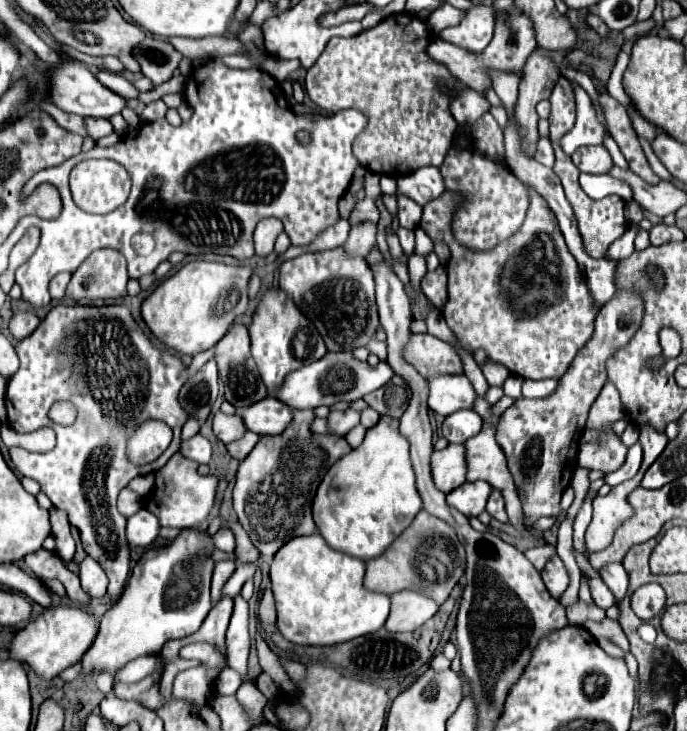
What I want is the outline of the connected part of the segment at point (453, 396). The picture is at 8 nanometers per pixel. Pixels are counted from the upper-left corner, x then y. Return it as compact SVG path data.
M433 375L427 379L427 387L429 407L443 417L473 407L475 391L465 375Z

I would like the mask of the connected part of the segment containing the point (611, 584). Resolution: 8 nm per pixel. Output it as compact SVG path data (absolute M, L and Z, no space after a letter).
M611 563L601 571L601 577L605 581L605 585L611 589L611 593L615 595L617 605L621 603L621 599L627 595L627 587L629 587L629 577L623 569L623 565L619 563Z

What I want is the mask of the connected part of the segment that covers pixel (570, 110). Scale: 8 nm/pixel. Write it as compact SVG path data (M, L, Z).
M561 77L557 81L549 101L551 101L551 115L549 115L551 143L555 147L555 143L575 125L575 97L567 79Z

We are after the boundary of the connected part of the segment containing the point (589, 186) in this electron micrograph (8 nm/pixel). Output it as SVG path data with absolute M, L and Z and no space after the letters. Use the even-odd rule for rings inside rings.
M581 173L581 189L593 197L593 199L603 199L607 195L619 195L621 199L629 201L631 199L631 189L625 181L613 179L609 175L591 175L591 173Z

